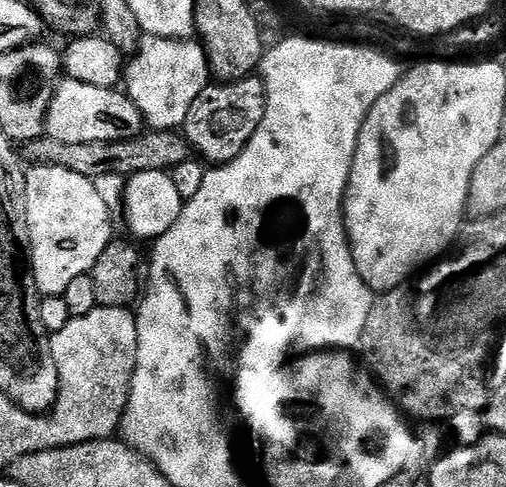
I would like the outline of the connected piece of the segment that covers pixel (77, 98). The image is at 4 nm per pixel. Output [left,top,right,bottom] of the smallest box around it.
[45,79,146,143]

